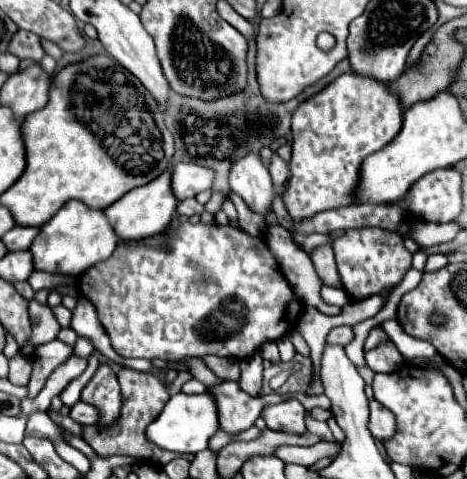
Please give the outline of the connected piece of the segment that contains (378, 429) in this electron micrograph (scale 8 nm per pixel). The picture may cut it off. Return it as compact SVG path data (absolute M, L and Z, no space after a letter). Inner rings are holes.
M369 399L369 429L371 429L371 435L379 441L391 437L395 433L395 417L393 413L383 407L379 401L375 399Z

